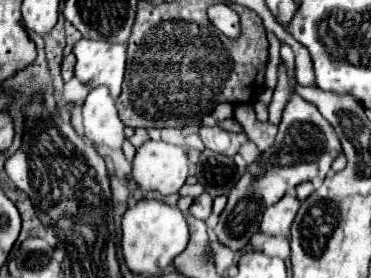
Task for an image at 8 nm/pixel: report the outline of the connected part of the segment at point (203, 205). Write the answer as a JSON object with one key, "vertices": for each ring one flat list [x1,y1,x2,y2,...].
{"vertices":[[202,193,200,197,194,199,194,203,190,205,190,213,196,217,196,219,206,219,212,211,212,197,208,193]]}

